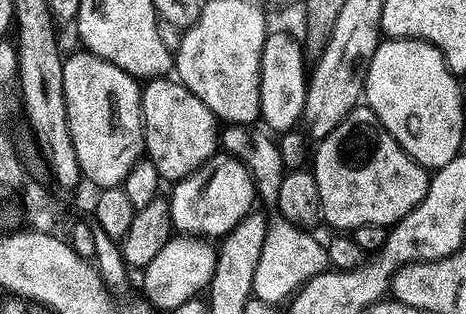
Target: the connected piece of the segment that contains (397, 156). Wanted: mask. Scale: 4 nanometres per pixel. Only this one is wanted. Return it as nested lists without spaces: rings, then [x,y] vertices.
[[[366,105],[353,108],[328,136],[315,144],[315,147],[314,155],[320,158],[320,163],[312,159],[310,170],[318,185],[318,197],[324,195],[324,202],[320,204],[320,215],[325,211],[340,211],[340,226],[337,232],[350,233],[358,225],[391,228],[426,197],[429,172],[408,156],[406,149],[398,145],[398,141]]]

